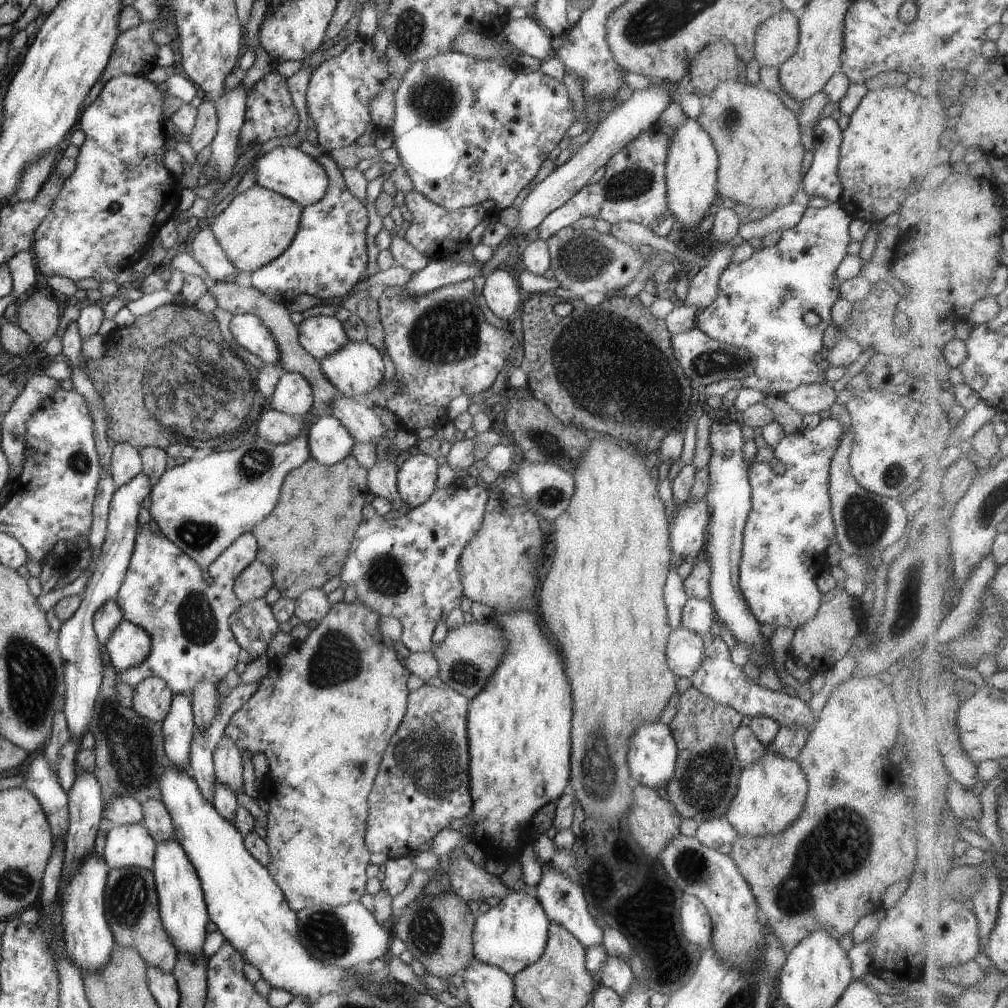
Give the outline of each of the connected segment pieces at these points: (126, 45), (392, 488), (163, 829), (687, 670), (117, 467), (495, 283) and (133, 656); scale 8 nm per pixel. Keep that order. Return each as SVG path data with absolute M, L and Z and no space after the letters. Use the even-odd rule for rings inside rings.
M145 21L137 26L119 32L107 64L100 74L100 81L107 82L117 75L145 75L156 66L155 51L158 45L152 40L156 29L153 21Z
M387 456L367 471L368 492L372 492L375 497L386 498L392 511L398 510L402 502L396 487L397 471L397 466Z
M148 799L140 804L142 806L141 824L148 831L154 843L163 843L174 839L174 827L161 801Z
M681 626L672 629L668 634L665 647L666 665L677 678L690 678L699 668L704 654L702 637Z
M115 443L111 449L108 471L116 487L127 484L134 476L141 473L142 464L138 449L127 443Z
M498 267L485 276L482 295L489 310L501 320L511 319L524 299L514 272L503 267Z
M122 619L104 646L111 666L123 671L138 666L147 659L151 640L140 627Z

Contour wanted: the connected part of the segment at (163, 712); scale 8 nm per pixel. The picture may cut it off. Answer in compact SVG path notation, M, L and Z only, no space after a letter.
M148 677L132 688L132 711L150 723L161 723L169 711L172 691L158 677Z

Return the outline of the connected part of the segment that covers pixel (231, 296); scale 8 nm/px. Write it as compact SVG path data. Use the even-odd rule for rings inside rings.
M211 282L207 285L207 291L211 293L213 298L216 298L216 306L230 312L236 313L251 313L261 319L267 330L273 335L276 340L281 365L286 371L299 373L309 383L314 396L310 412L315 417L325 417L330 414L332 400L340 396L340 392L326 379L326 376L321 372L320 362L315 360L298 341L298 328L291 321L289 314L290 310L283 302L274 301L255 290L251 285L249 287L240 287L235 282L221 283Z

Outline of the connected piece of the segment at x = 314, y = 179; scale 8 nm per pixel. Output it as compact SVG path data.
M276 146L255 162L255 182L263 188L298 202L302 207L317 202L327 190L328 176L316 158L303 153L298 147Z

